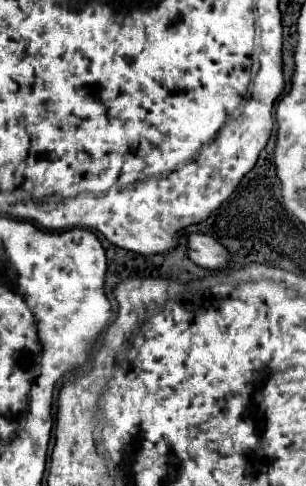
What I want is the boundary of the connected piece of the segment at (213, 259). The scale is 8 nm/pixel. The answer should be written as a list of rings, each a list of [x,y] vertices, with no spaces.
[[[194,233],[188,237],[188,257],[206,269],[224,269],[230,261],[230,253],[214,237]]]

